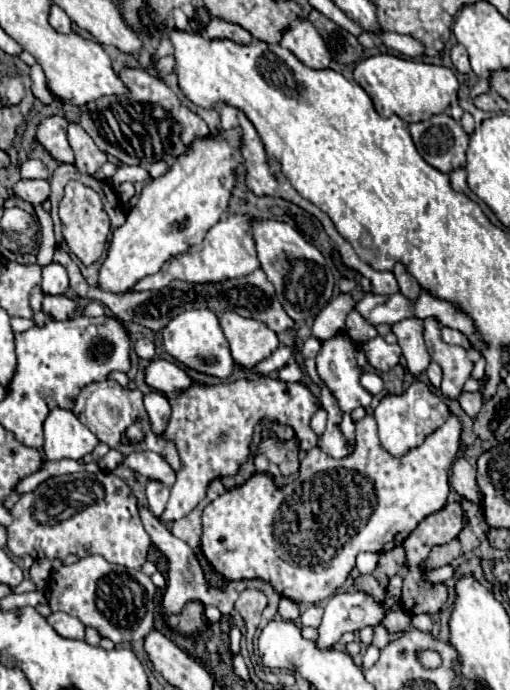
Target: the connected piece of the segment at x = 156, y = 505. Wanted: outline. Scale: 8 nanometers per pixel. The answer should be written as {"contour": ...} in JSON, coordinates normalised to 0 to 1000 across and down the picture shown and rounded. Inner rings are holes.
{"contour":[[[296,696],[288,704],[288,728],[292,728],[296,742],[308,751],[320,745],[327,725],[331,725],[331,707],[316,704],[316,699],[308,699],[308,696]]]}

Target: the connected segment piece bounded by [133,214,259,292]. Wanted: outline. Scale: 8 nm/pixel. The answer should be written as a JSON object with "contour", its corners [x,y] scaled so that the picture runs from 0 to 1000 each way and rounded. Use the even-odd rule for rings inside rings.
{"contour":[[[457,310],[449,316],[433,316],[398,345],[394,354],[375,357],[367,365],[355,365],[327,377],[308,397],[284,400],[276,409],[265,412],[261,423],[269,420],[316,420],[335,406],[367,406],[367,409],[433,409],[441,403],[473,403],[492,397],[508,388],[504,365],[496,357],[496,342],[488,339],[488,316],[480,310]]]}

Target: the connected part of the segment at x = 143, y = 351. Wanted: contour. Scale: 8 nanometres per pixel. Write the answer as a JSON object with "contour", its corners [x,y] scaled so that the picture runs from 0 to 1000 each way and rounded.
{"contour":[[[273,490],[261,504],[265,504],[265,510],[269,510],[273,519],[300,522],[300,516],[304,516],[304,501],[300,501],[300,496],[292,490]]]}

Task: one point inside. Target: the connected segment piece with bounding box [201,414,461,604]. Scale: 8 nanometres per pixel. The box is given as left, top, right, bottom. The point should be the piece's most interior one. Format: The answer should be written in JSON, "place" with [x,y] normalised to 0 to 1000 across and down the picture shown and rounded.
{"place":[594,780]}

